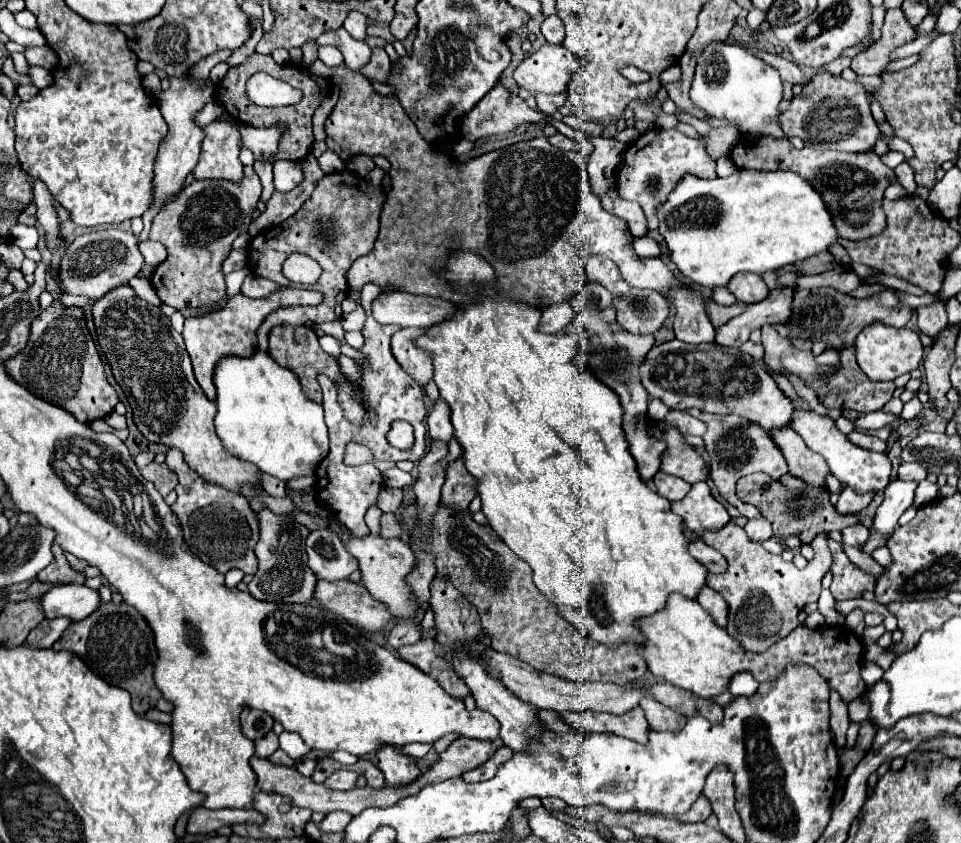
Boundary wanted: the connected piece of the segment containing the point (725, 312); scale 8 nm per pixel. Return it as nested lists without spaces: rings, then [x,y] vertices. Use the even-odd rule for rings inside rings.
[[[705,299],[705,311],[707,311],[707,315],[709,315],[709,319],[711,319],[711,323],[713,323],[715,329],[721,327],[721,323],[727,323],[731,317],[741,315],[741,311],[743,311],[745,307],[747,307],[747,305],[741,303],[741,301],[737,301],[737,303],[731,305],[731,307],[723,307],[723,305],[717,305],[713,299]]]

